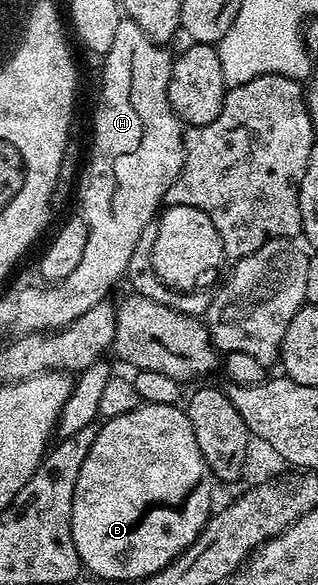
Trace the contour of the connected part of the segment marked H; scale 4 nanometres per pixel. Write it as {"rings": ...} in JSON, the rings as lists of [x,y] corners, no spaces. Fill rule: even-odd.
{"rings":[[[124,18],[114,34],[114,46],[103,53],[104,77],[100,80],[100,101],[96,104],[96,117],[92,120],[92,153],[88,156],[88,165],[80,180],[79,211],[89,230],[86,250],[83,251],[82,262],[66,277],[44,286],[48,288],[21,290],[16,300],[16,320],[24,327],[21,329],[25,333],[51,334],[86,314],[86,310],[109,299],[108,291],[119,280],[121,283],[125,279],[130,254],[134,254],[134,246],[138,246],[142,230],[157,219],[166,190],[170,190],[170,186],[180,177],[180,171],[184,168],[184,132],[168,101],[170,70],[174,59],[173,53],[168,53],[168,50],[149,38],[134,21]]]}

